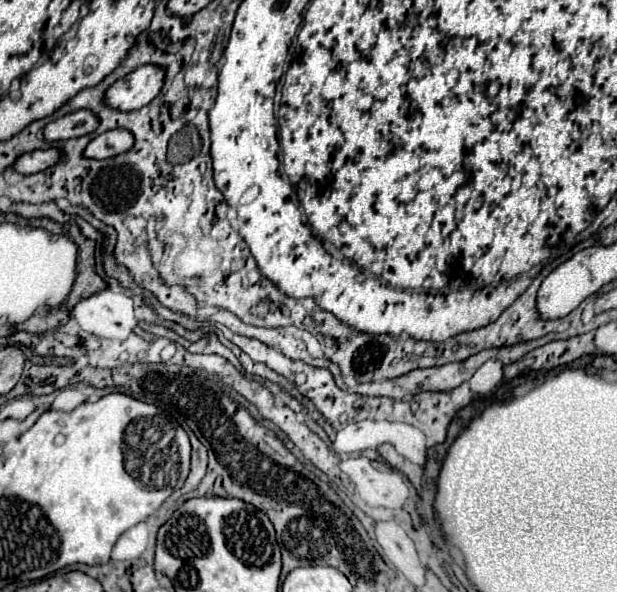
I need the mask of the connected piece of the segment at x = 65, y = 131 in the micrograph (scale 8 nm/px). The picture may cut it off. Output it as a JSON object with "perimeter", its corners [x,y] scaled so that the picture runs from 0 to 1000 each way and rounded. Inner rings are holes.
{"perimeter":[[[125,186],[115,189],[83,209],[73,213],[73,236],[109,236],[109,233],[128,233],[138,226],[154,223],[160,213],[160,199],[151,186]]]}

